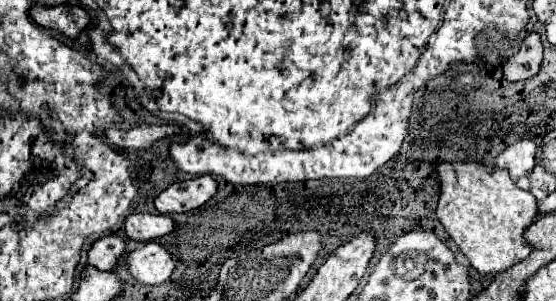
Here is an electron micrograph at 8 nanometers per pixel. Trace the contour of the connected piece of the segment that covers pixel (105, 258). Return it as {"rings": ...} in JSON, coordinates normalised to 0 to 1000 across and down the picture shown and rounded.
{"rings":[[[192,781],[192,787],[174,794],[164,814],[164,827],[156,841],[156,867],[160,867],[160,880],[174,887],[178,900],[200,900],[221,834],[225,834],[225,801],[210,781]]]}

